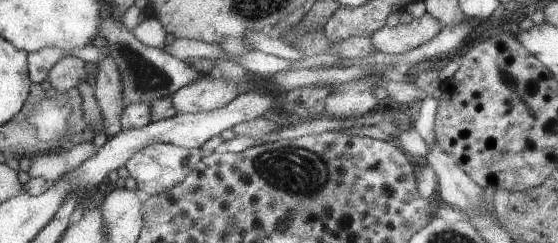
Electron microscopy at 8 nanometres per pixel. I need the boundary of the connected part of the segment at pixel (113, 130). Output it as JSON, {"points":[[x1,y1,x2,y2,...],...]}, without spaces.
{"points":[[108,55,95,66,96,74,91,85,94,89,94,99,102,114,103,132,110,138,121,131,122,82,114,60]]}

